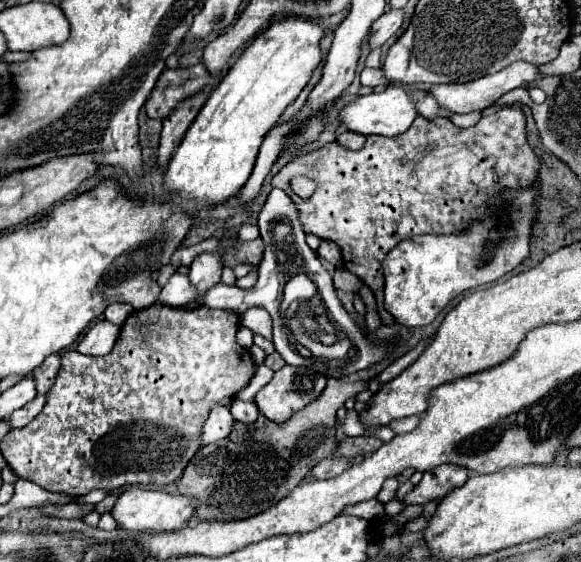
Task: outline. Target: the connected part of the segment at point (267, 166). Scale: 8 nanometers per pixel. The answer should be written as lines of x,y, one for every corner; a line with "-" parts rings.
295,116
291,122
283,124
283,128
271,128
271,130
267,132
267,136
263,138
261,150
259,150
259,154
257,154
255,168
253,168
253,172
251,172
251,176
249,176
249,180
247,180
247,184
245,184
247,194
239,194
239,200
241,200
241,202
249,202
249,200
253,200
253,198
257,196
255,192
259,192
259,188
261,188
265,176
269,174
273,162
275,162
277,156
281,154
279,148
283,148
283,136
287,136
287,128
291,128
291,124
295,124
295,120
299,120
299,116

